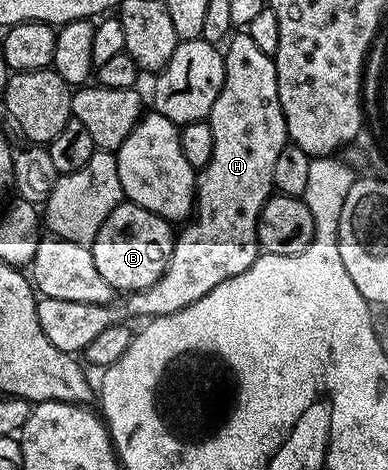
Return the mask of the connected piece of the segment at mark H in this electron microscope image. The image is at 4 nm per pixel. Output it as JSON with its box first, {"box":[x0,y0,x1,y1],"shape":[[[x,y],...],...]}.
{"box":[37,30,287,353],"shape":[[[245,30],[230,35],[224,45],[223,55],[225,58],[223,90],[219,90],[219,98],[215,98],[215,106],[211,106],[207,117],[207,122],[211,126],[211,138],[215,138],[215,146],[211,150],[211,162],[207,162],[207,166],[196,173],[195,207],[191,219],[182,227],[186,228],[176,233],[171,258],[163,274],[149,288],[145,288],[142,292],[128,293],[124,298],[114,299],[112,304],[67,302],[63,298],[41,296],[37,301],[39,326],[43,326],[43,334],[51,338],[51,346],[55,346],[61,352],[84,353],[87,342],[92,342],[102,330],[107,330],[107,326],[124,324],[126,321],[133,322],[136,316],[152,318],[175,314],[199,302],[199,298],[211,294],[211,290],[215,290],[219,282],[227,282],[227,278],[243,274],[257,261],[259,255],[257,219],[262,206],[269,201],[274,191],[275,158],[279,158],[279,150],[283,150],[287,143],[283,106],[279,102],[277,89],[277,66],[274,57],[263,54],[263,50],[259,50],[259,46],[251,42],[249,33]]]}

